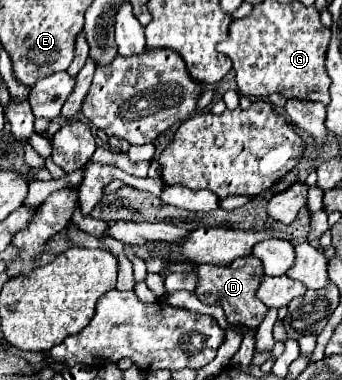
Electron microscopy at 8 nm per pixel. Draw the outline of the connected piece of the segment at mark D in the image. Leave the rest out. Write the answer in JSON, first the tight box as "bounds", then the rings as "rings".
{"bounds":[196,255,268,329],"rings":[[[254,255],[250,257],[244,257],[244,259],[236,259],[232,265],[228,267],[216,267],[216,265],[196,265],[198,269],[198,299],[206,305],[220,305],[226,313],[226,319],[228,323],[232,325],[246,325],[246,327],[252,327],[256,329],[268,307],[260,303],[260,299],[256,297],[256,291],[258,291],[258,283],[262,281],[262,261]]]}

